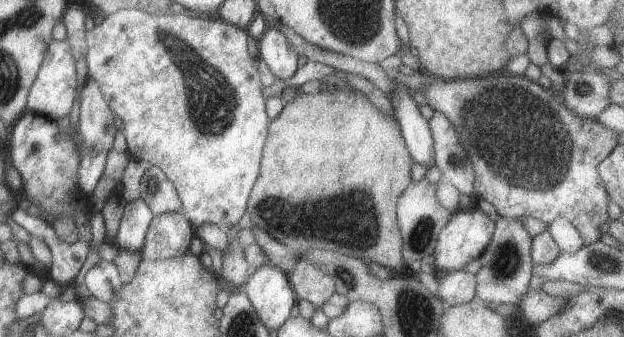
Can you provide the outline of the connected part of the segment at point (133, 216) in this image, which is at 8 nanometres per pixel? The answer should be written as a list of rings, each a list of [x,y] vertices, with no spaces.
[[[140,197],[130,199],[125,204],[114,246],[141,254],[153,218],[151,209]]]

